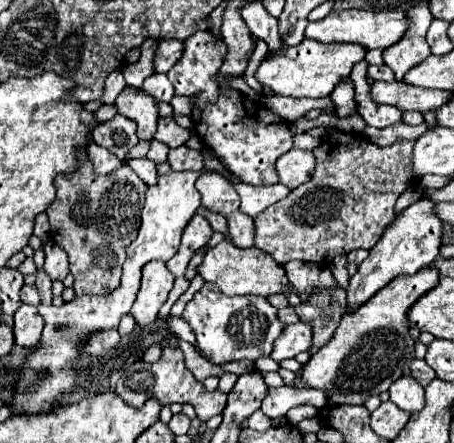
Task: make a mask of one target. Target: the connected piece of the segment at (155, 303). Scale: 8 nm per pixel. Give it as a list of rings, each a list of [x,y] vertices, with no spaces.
[[[150,261],[142,269],[142,287],[132,307],[132,317],[138,327],[146,327],[156,321],[160,307],[166,303],[174,277],[162,261]]]

